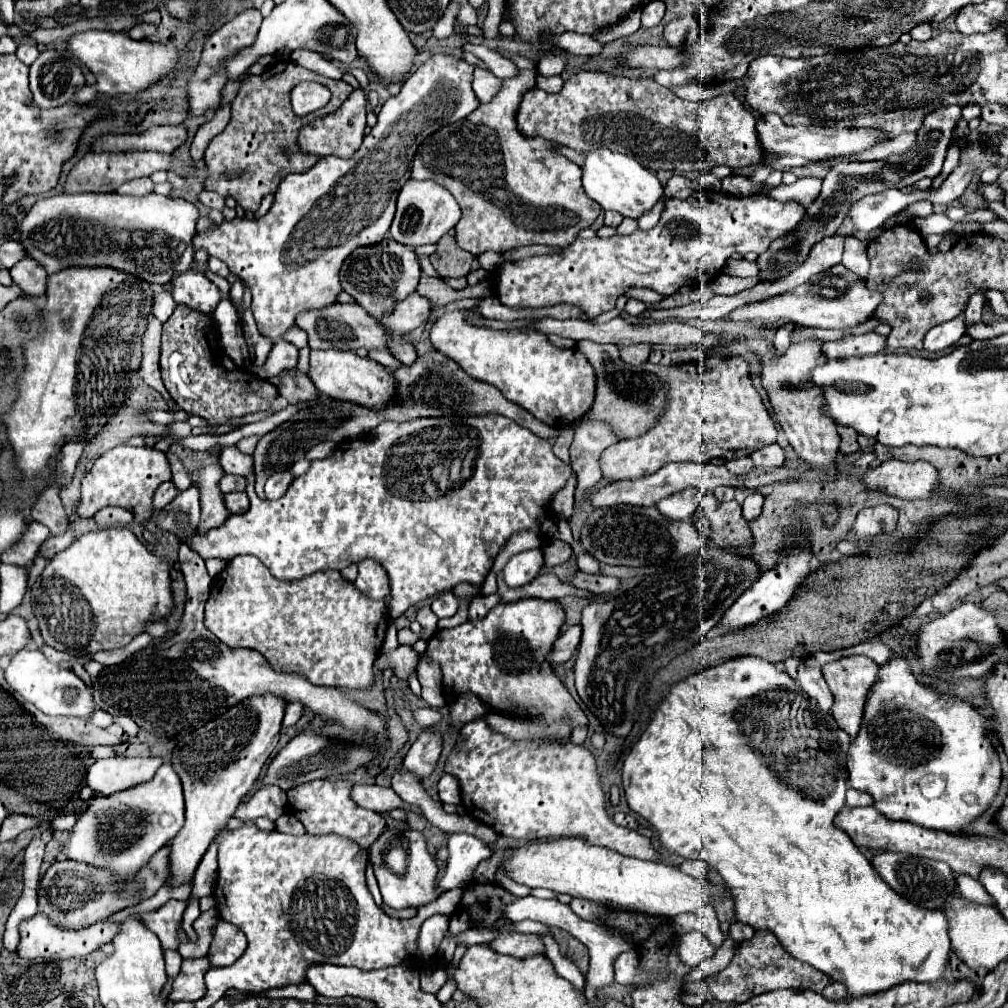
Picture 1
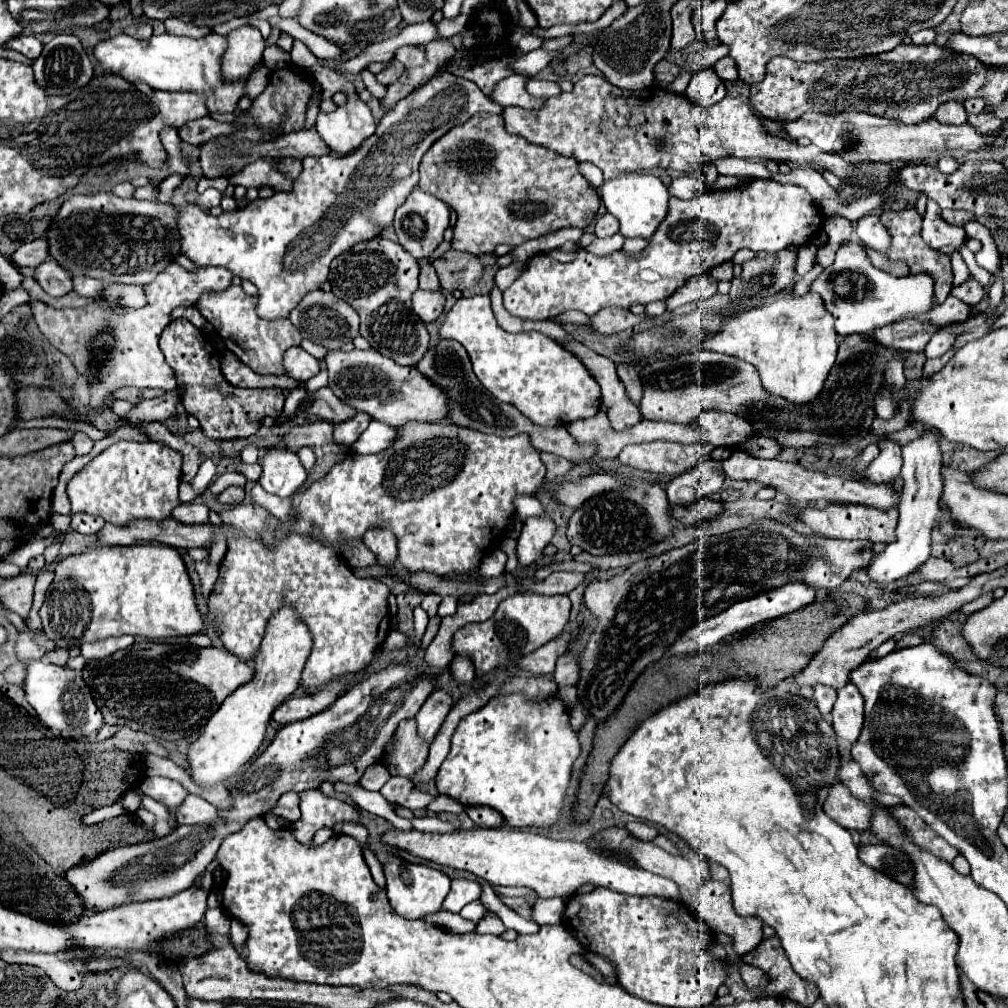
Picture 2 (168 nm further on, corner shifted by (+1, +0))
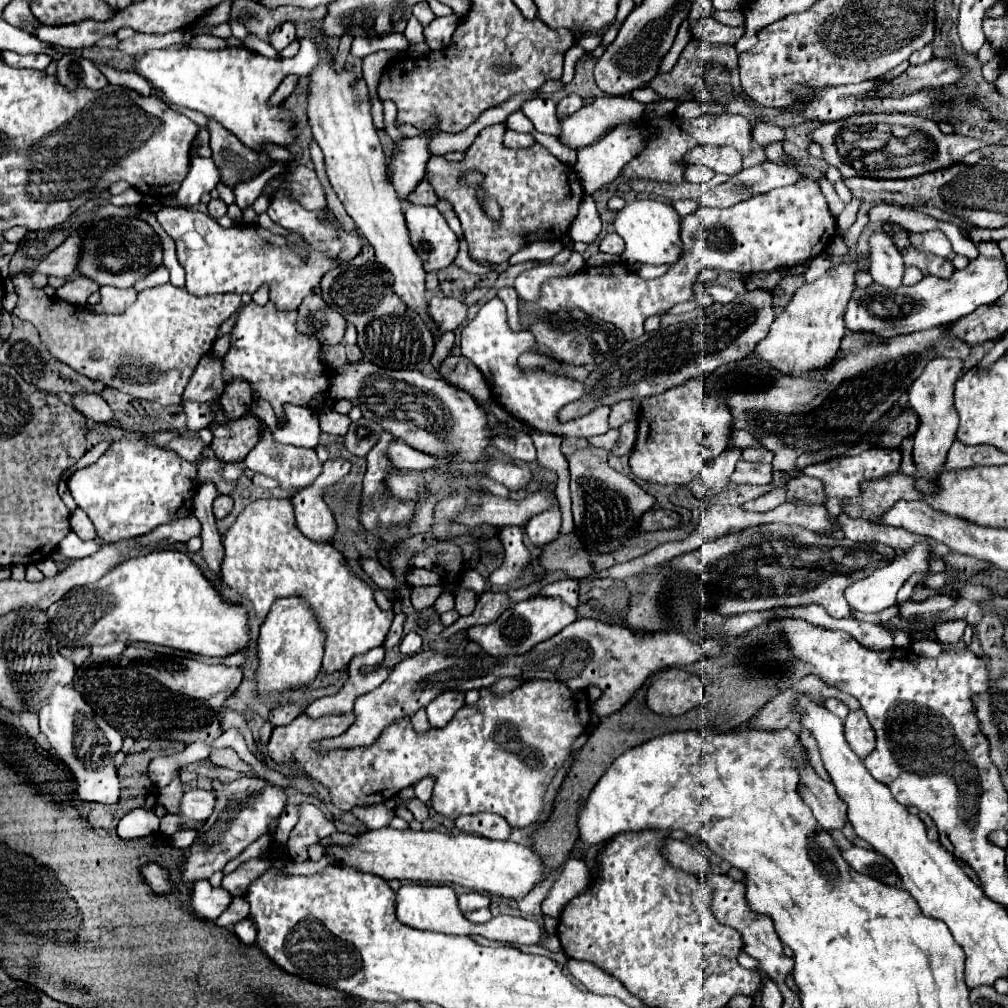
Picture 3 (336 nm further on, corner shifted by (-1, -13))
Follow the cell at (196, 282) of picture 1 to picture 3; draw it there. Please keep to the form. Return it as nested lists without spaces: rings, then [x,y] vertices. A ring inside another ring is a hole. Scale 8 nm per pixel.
[[[251,302],[239,312],[229,354],[223,358],[223,380],[227,384],[233,378],[249,382],[253,398],[261,398],[273,406],[279,428],[287,424],[285,404],[309,408],[309,402],[325,394],[331,382],[329,368],[321,360],[321,344],[315,336],[297,330],[297,310],[279,312],[271,302],[265,306]]]

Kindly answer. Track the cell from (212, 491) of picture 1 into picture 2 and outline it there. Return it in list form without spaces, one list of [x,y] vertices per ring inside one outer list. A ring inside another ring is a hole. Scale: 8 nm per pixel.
[[[181,503],[171,515],[181,523],[207,523],[209,507],[203,503]]]

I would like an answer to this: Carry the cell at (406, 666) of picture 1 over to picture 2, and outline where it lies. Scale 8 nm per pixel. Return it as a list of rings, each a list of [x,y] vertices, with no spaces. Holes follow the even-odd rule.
[[[438,615],[429,619],[427,629],[421,640],[421,647],[423,647],[423,649],[426,649],[429,646],[431,641],[437,634],[440,623],[441,623],[441,618]]]

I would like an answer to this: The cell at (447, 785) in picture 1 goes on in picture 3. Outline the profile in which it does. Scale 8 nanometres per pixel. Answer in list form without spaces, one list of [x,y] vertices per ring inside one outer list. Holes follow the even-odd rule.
[[[395,798],[397,800],[397,804],[405,804],[411,812],[413,812],[413,816],[415,816],[415,820],[419,820],[419,822],[423,822],[429,814],[427,814],[427,806],[421,802],[421,800],[411,800],[411,802],[401,802],[399,798]]]

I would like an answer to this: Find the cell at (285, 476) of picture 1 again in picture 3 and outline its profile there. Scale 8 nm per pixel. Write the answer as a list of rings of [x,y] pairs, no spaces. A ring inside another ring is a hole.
[[[263,424],[261,428],[261,436],[257,446],[249,452],[249,456],[245,458],[245,466],[253,472],[261,472],[265,476],[271,476],[279,482],[279,486],[283,488],[303,488],[315,482],[315,478],[321,474],[321,466],[323,462],[319,462],[315,450],[307,450],[307,448],[297,448],[297,446],[289,446],[289,444],[281,444],[273,438],[273,432],[269,426]]]

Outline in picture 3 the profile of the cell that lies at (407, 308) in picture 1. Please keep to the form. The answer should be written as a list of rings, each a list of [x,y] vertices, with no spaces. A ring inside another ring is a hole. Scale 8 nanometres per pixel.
[[[431,298],[429,314],[433,322],[439,326],[439,332],[457,330],[467,318],[467,304],[455,298]]]

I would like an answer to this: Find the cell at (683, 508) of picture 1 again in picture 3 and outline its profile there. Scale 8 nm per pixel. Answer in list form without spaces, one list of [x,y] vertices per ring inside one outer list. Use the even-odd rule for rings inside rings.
[[[727,448],[715,460],[707,460],[701,470],[701,478],[705,486],[713,492],[723,490],[729,484],[729,476],[735,470],[735,464],[741,460],[741,448]]]

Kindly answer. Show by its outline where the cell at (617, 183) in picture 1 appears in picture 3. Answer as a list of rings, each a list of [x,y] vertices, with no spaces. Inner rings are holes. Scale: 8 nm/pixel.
[[[637,200],[627,204],[623,210],[615,214],[615,230],[625,240],[625,252],[621,260],[627,264],[641,262],[641,264],[653,264],[653,266],[675,264],[675,260],[683,252],[679,224],[681,224],[681,218],[677,210],[667,202]]]

